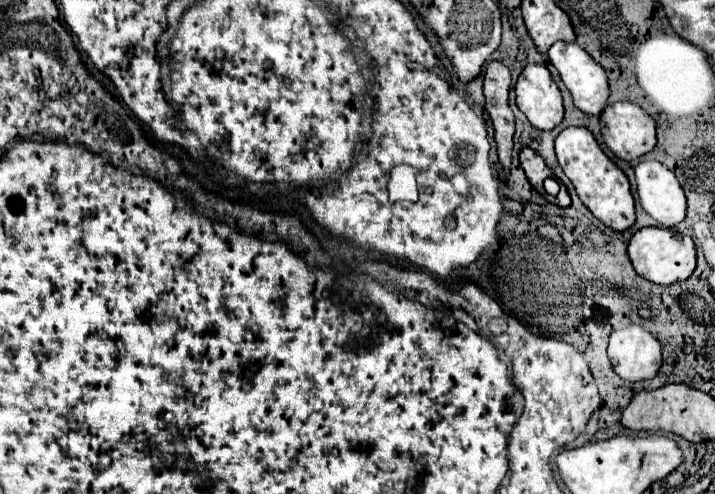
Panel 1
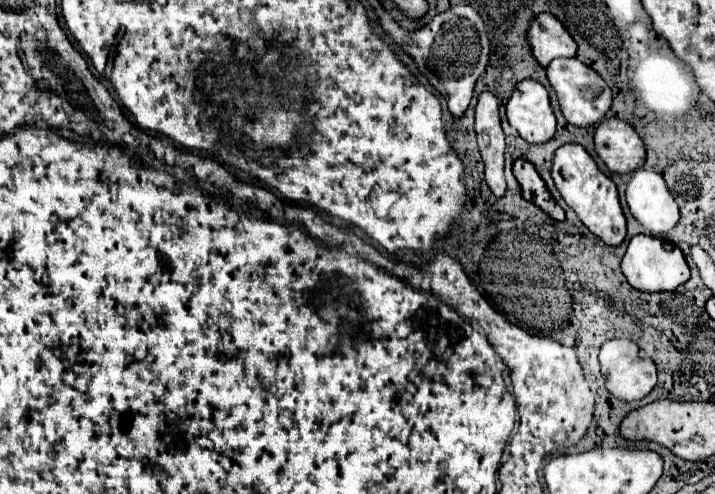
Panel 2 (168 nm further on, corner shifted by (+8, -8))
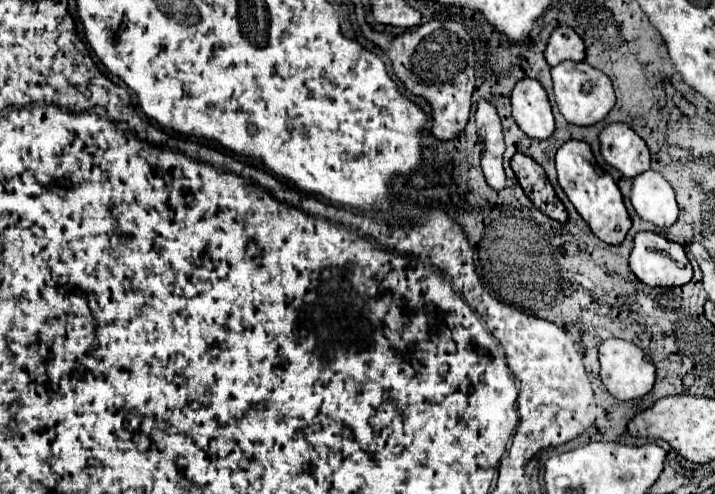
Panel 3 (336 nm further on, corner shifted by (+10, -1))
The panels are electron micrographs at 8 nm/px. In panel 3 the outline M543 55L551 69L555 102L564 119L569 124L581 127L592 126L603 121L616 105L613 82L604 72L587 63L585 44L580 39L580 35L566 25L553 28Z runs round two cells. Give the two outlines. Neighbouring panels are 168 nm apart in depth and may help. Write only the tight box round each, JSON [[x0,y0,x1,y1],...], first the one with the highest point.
[[543,25,585,68],[551,61,616,126]]

